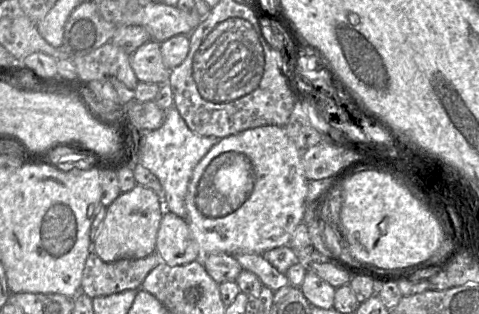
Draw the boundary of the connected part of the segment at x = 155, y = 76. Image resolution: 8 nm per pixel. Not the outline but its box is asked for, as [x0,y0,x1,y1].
[130,40,171,85]

